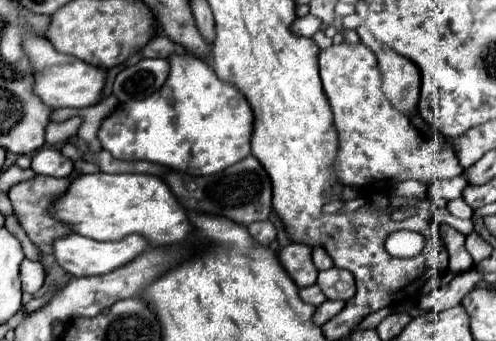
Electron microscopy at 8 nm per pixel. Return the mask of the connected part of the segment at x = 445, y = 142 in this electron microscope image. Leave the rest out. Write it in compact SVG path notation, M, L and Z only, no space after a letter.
M341 42L321 50L319 70L339 136L333 172L341 184L369 188L385 180L403 182L413 178L427 186L435 186L441 180L461 174L463 168L453 154L449 139L423 138L409 118L395 110L383 96L377 58L363 42Z

